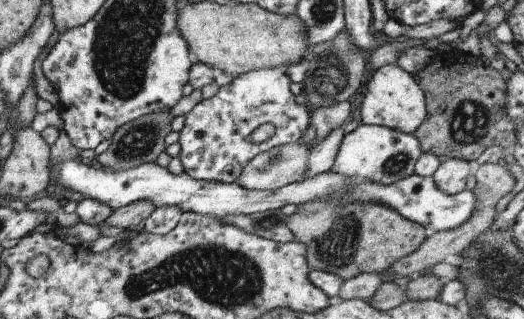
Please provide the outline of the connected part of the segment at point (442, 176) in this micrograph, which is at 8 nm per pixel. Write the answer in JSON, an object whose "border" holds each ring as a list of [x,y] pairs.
{"border":[[[451,157],[449,161],[444,161],[435,169],[432,176],[433,183],[445,193],[460,193],[465,190],[466,178],[471,175],[475,167],[475,161]]]}

